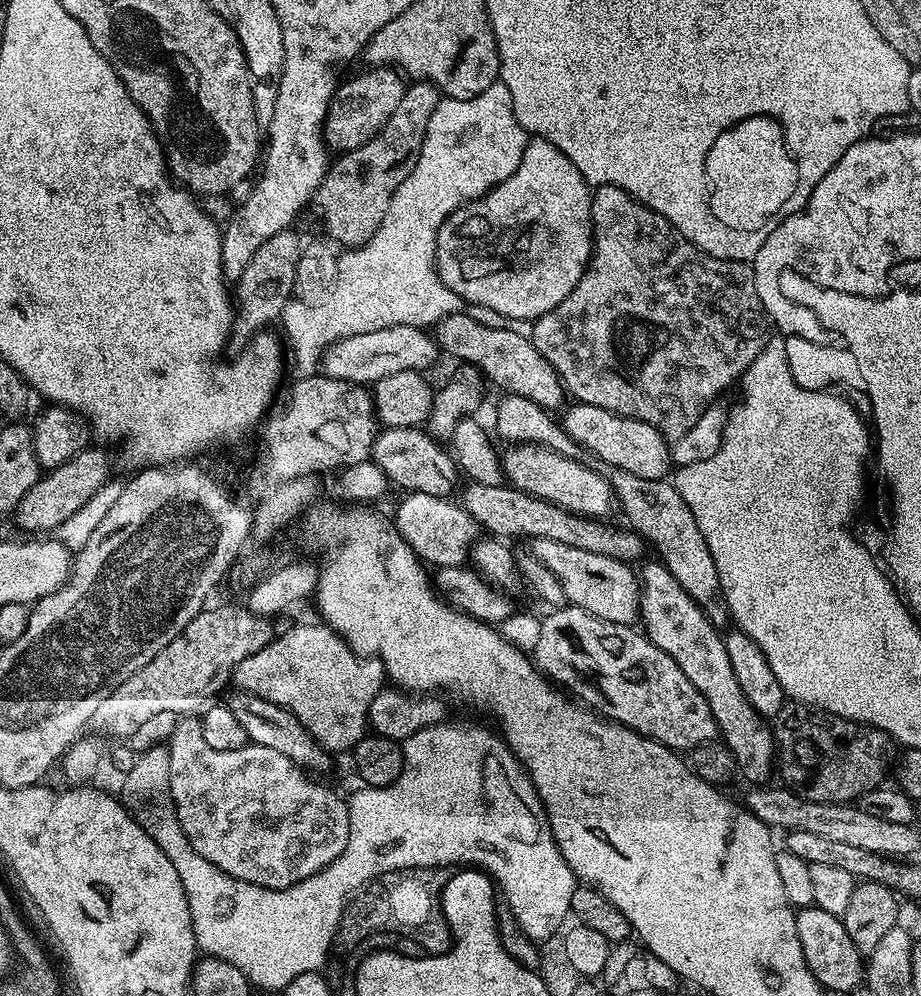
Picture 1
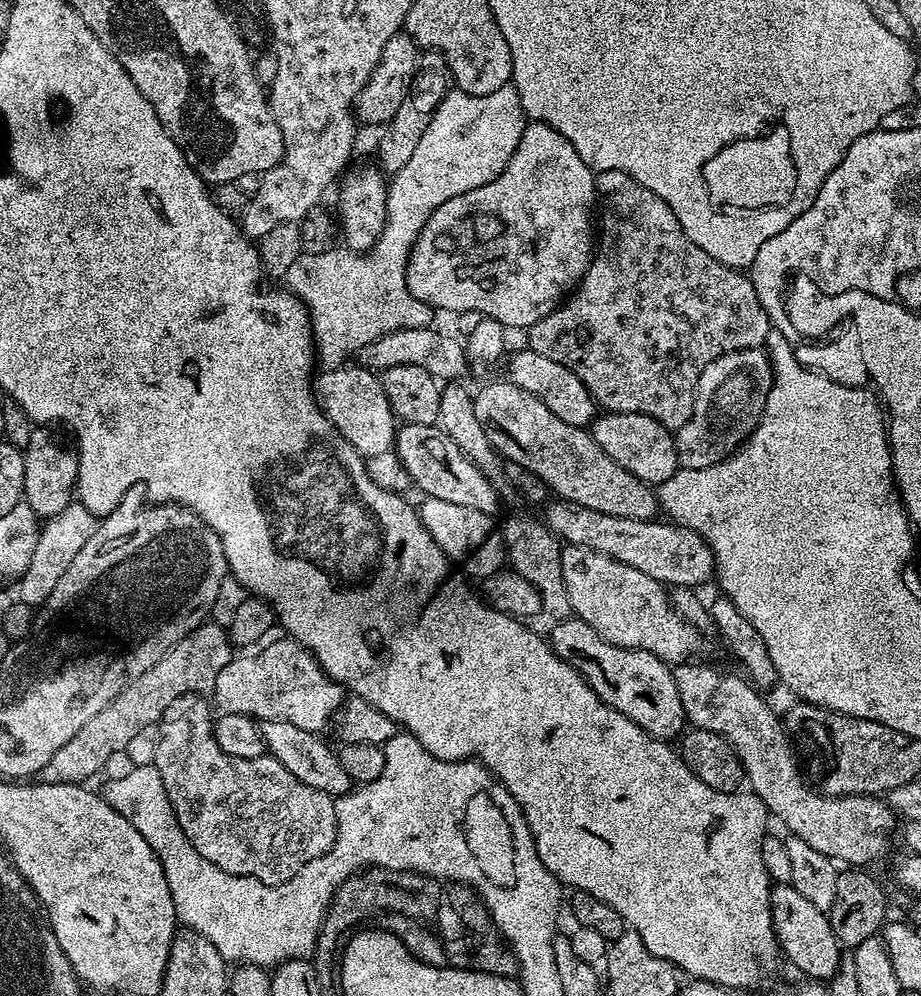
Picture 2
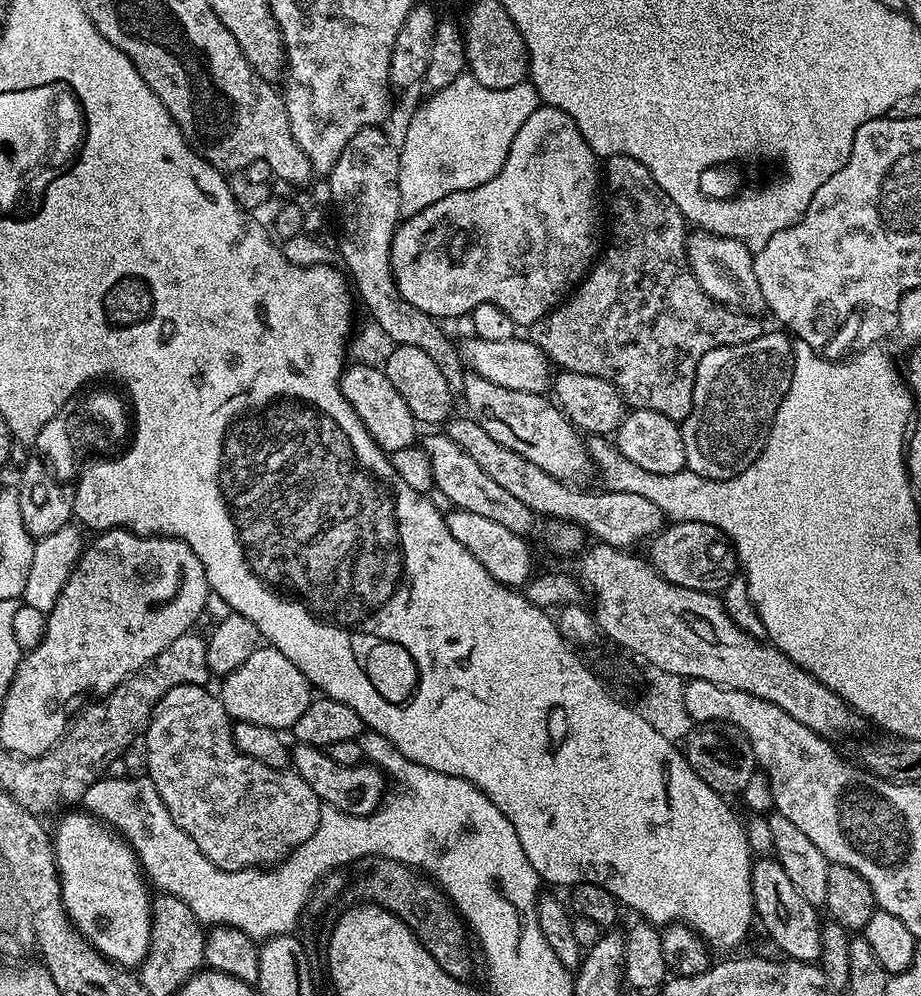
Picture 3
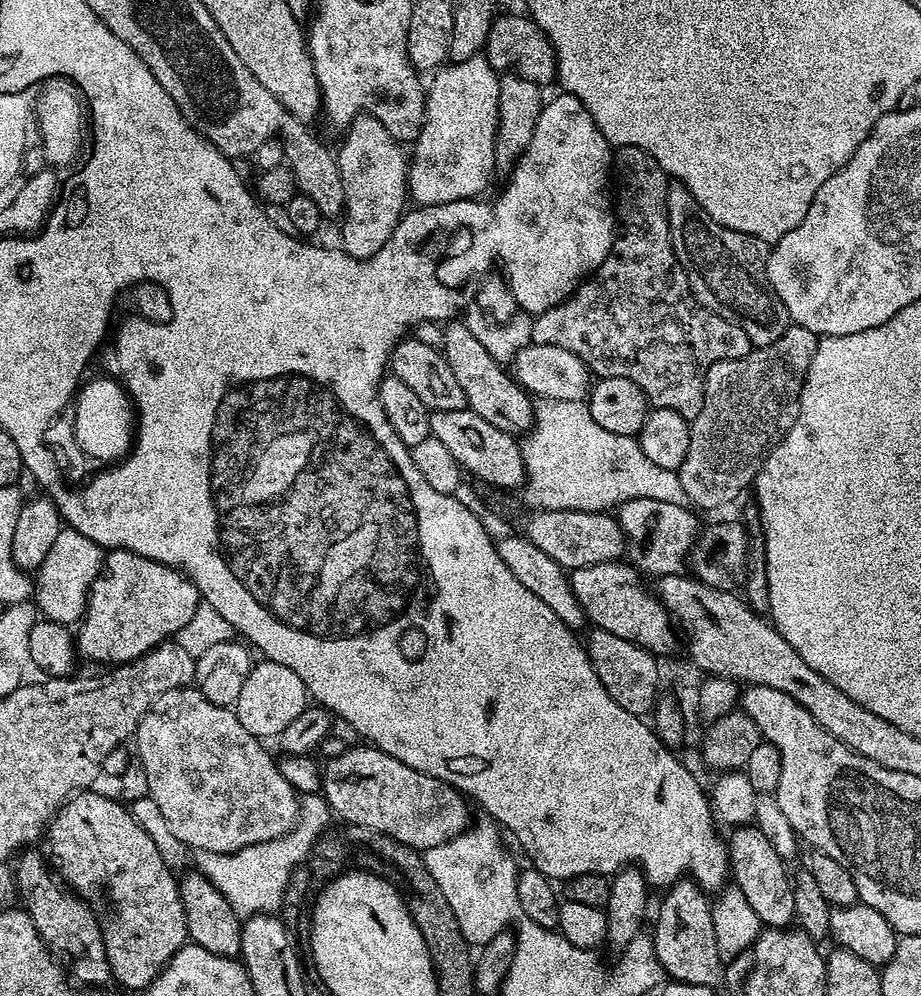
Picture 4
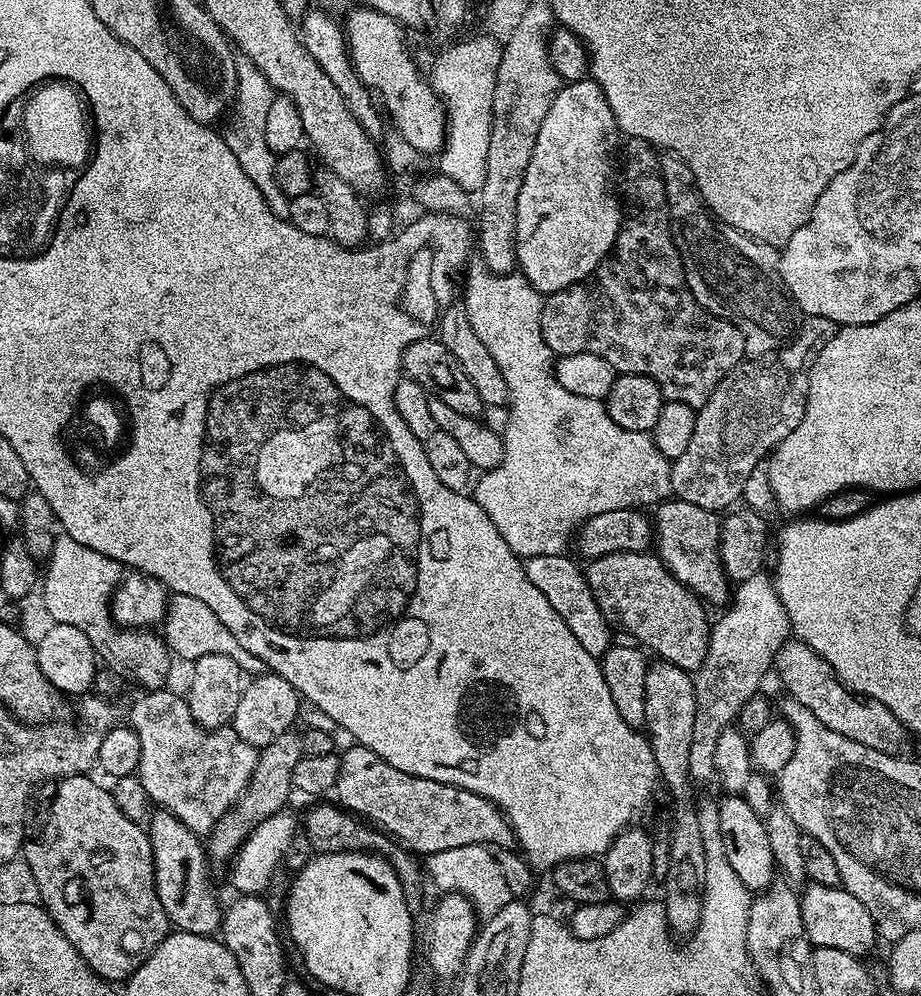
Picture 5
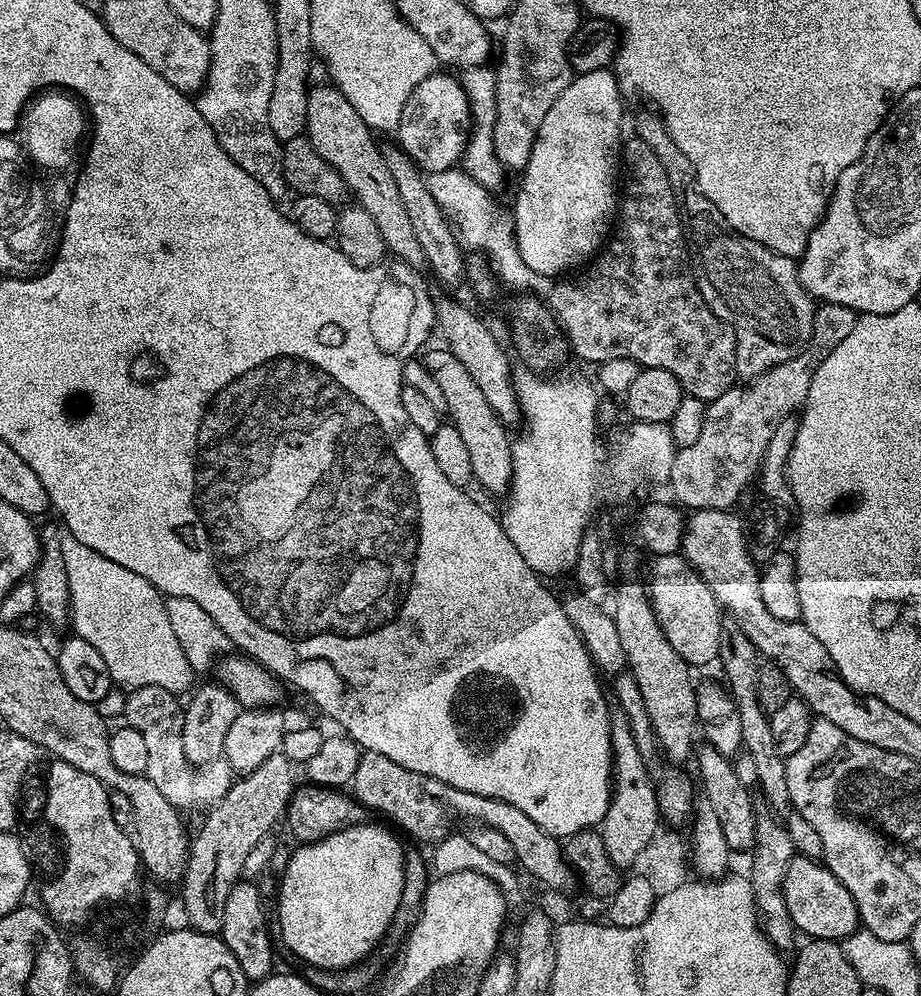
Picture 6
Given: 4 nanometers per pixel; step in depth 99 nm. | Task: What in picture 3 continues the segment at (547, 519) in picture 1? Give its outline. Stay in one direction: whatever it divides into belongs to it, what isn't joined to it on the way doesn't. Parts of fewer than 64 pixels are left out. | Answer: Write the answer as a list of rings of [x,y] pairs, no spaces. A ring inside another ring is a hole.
[[[677,520],[669,523],[647,545],[646,559],[666,582],[702,590],[713,594],[733,587],[732,579],[738,576],[738,561],[732,543],[719,528],[697,520]]]

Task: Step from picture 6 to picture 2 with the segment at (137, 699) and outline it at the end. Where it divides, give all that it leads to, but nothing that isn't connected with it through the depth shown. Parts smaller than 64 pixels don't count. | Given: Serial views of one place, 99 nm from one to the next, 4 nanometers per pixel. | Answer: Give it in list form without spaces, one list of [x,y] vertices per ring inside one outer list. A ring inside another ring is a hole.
[[[200,694],[174,698],[174,702],[170,702],[170,706],[166,706],[158,725],[160,733],[158,734],[155,765],[158,774],[162,774],[162,786],[166,786],[166,794],[170,798],[172,809],[178,818],[178,826],[182,826],[186,838],[190,838],[194,850],[198,850],[198,854],[202,854],[202,858],[206,858],[206,862],[214,862],[214,866],[218,866],[218,870],[226,870],[226,874],[235,876],[249,876],[263,884],[290,882],[290,878],[294,878],[294,874],[298,874],[298,870],[302,870],[302,866],[306,866],[306,862],[314,862],[314,858],[326,854],[330,850],[330,846],[334,846],[336,837],[335,799],[326,795],[322,790],[314,790],[314,786],[306,786],[302,782],[298,782],[298,778],[294,778],[294,774],[290,774],[290,770],[286,770],[286,766],[282,766],[282,762],[278,762],[267,754],[249,760],[230,758],[230,754],[222,754],[222,746],[218,746],[212,733],[214,712],[210,704],[210,709],[208,709],[208,704],[204,700],[207,699]]]

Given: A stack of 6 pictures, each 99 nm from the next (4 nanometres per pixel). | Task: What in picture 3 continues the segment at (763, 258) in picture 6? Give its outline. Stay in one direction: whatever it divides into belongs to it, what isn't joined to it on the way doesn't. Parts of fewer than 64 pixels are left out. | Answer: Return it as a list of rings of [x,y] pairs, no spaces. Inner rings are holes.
[[[703,230],[689,231],[688,261],[694,278],[698,278],[698,286],[702,286],[702,290],[706,290],[706,294],[710,294],[710,298],[714,298],[717,305],[757,318],[765,315],[762,286],[758,286],[758,274],[754,274],[756,258],[752,249],[747,248],[741,240]]]

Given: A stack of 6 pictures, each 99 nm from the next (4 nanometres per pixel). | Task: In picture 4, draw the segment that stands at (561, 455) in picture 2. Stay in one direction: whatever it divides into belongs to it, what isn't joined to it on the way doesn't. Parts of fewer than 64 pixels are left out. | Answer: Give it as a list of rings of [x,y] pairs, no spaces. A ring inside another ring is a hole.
[[[448,322],[443,325],[444,345],[442,351],[450,370],[454,370],[454,378],[462,385],[462,394],[466,394],[466,402],[478,418],[486,418],[490,426],[498,426],[498,430],[513,434],[524,434],[532,427],[534,419],[534,400],[525,392],[515,379],[506,371],[505,365],[494,359],[487,350],[470,334],[468,325],[463,322]]]

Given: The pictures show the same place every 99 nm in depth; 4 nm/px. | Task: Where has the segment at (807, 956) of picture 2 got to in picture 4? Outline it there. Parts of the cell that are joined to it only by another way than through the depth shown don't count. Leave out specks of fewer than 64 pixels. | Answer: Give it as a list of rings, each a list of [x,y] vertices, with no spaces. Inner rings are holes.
[[[740,826],[735,829],[736,832],[731,837],[727,837],[726,843],[728,845],[728,859],[730,861],[730,876],[734,881],[734,886],[738,890],[742,890],[742,894],[746,894],[746,902],[750,902],[750,907],[754,909],[754,914],[758,914],[761,925],[769,928],[786,928],[789,927],[796,919],[796,911],[794,910],[794,894],[792,893],[793,881],[790,879],[790,872],[788,876],[789,865],[780,857],[778,850],[774,850],[774,846],[770,846],[770,842],[766,838],[766,834],[762,834],[762,830],[758,830],[754,826]]]

